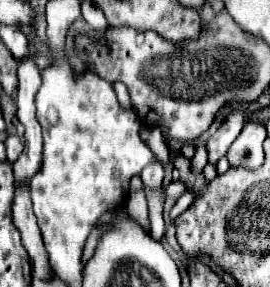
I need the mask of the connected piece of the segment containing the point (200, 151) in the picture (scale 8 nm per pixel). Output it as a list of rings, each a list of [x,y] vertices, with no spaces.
[[[207,143],[197,145],[197,151],[195,151],[191,163],[193,163],[193,169],[197,169],[197,171],[205,167],[205,163],[207,163]]]

